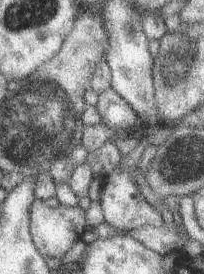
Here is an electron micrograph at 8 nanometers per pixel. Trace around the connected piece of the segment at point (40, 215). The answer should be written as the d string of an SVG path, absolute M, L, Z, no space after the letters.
M43 200L29 204L28 231L37 252L43 258L61 258L85 230L84 210L60 204L48 207Z

